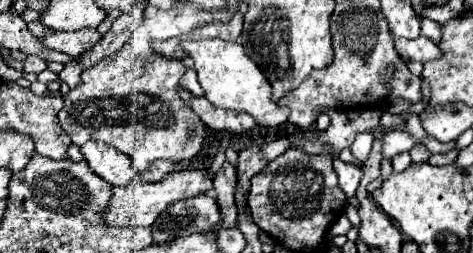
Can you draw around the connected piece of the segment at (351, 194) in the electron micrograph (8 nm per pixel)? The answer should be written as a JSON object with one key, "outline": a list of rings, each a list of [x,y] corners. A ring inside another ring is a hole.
{"outline":[[[338,157],[334,159],[334,171],[338,175],[338,185],[340,189],[346,193],[346,199],[350,205],[354,205],[358,209],[358,199],[356,199],[356,189],[360,183],[360,167],[358,165],[348,165],[344,161],[340,161]]]}

